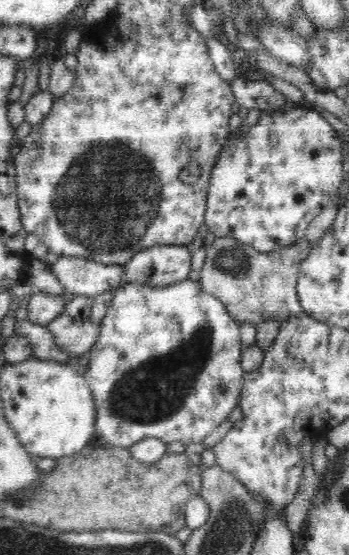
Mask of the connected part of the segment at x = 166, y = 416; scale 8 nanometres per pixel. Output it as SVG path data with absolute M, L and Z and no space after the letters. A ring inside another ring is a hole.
M188 278L158 287L146 284L137 285L133 282L122 284L113 291L112 304L110 304L106 316L101 320L100 326L100 335L94 347L90 350L89 365L83 370L86 383L94 394L94 403L96 404L97 418L94 436L97 436L99 440L98 447L129 448L129 446L148 437L160 438L166 443L166 446L174 441L180 441L186 446L190 443L202 443L214 428L218 428L228 418L228 415L239 407L245 376L241 362L242 348L239 325L230 317L222 301L206 294L198 281L192 281Z

